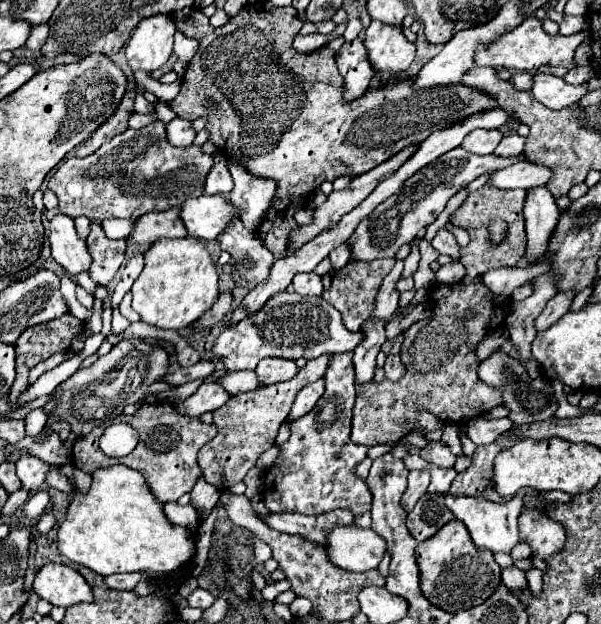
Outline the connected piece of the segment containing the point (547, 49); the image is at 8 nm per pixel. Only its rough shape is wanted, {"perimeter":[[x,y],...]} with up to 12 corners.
{"perimeter":[[531,16],[489,48],[477,66],[535,72],[573,68],[575,36],[551,36]]}

